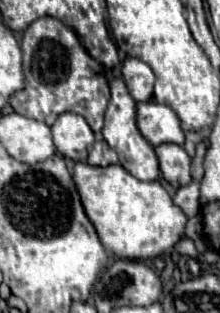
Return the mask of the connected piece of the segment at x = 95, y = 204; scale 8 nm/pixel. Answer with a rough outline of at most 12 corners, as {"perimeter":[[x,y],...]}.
{"perimeter":[[119,163],[73,179],[103,247],[171,253],[187,215]]}

